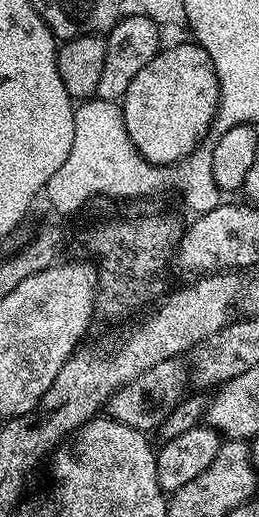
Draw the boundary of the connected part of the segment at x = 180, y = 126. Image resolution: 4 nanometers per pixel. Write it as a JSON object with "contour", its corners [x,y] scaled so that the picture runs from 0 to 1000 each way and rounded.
{"contour":[[[749,79],[683,87],[676,93],[618,95],[591,118],[575,118],[575,126],[560,126],[560,133],[544,133],[529,149],[514,149],[498,172],[475,184],[467,205],[483,250],[544,304],[618,319],[703,315],[714,302],[741,300],[795,271],[784,267],[795,265],[799,253],[807,261],[819,251],[830,222],[846,215],[846,159],[807,103]]]}

